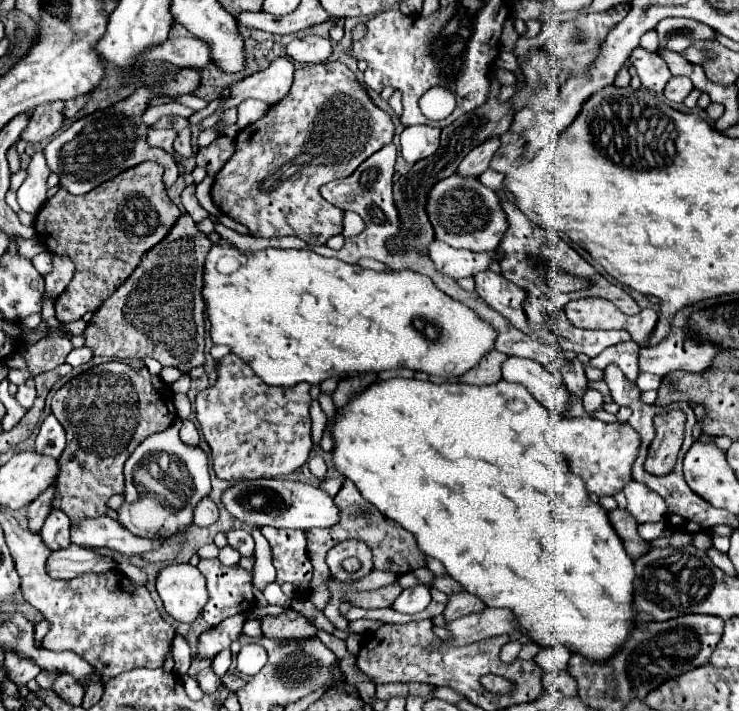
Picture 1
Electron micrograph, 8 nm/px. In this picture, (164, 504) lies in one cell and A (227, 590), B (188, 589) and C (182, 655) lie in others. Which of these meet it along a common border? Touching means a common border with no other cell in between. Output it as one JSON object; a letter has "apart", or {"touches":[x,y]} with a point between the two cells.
{"A":"apart","B":"apart","C":"apart"}

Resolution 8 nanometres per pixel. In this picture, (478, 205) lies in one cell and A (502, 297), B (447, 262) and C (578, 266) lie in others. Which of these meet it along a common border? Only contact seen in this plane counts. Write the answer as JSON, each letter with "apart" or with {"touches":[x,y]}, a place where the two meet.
{"A":"apart","B":{"touches":[462,248]},"C":{"touches":[505,221]}}

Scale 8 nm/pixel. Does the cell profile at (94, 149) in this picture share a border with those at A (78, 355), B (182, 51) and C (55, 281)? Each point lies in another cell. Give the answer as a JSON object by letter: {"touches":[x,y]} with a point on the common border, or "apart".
{"A":"apart","B":{"touches":[190,67]},"C":"apart"}

